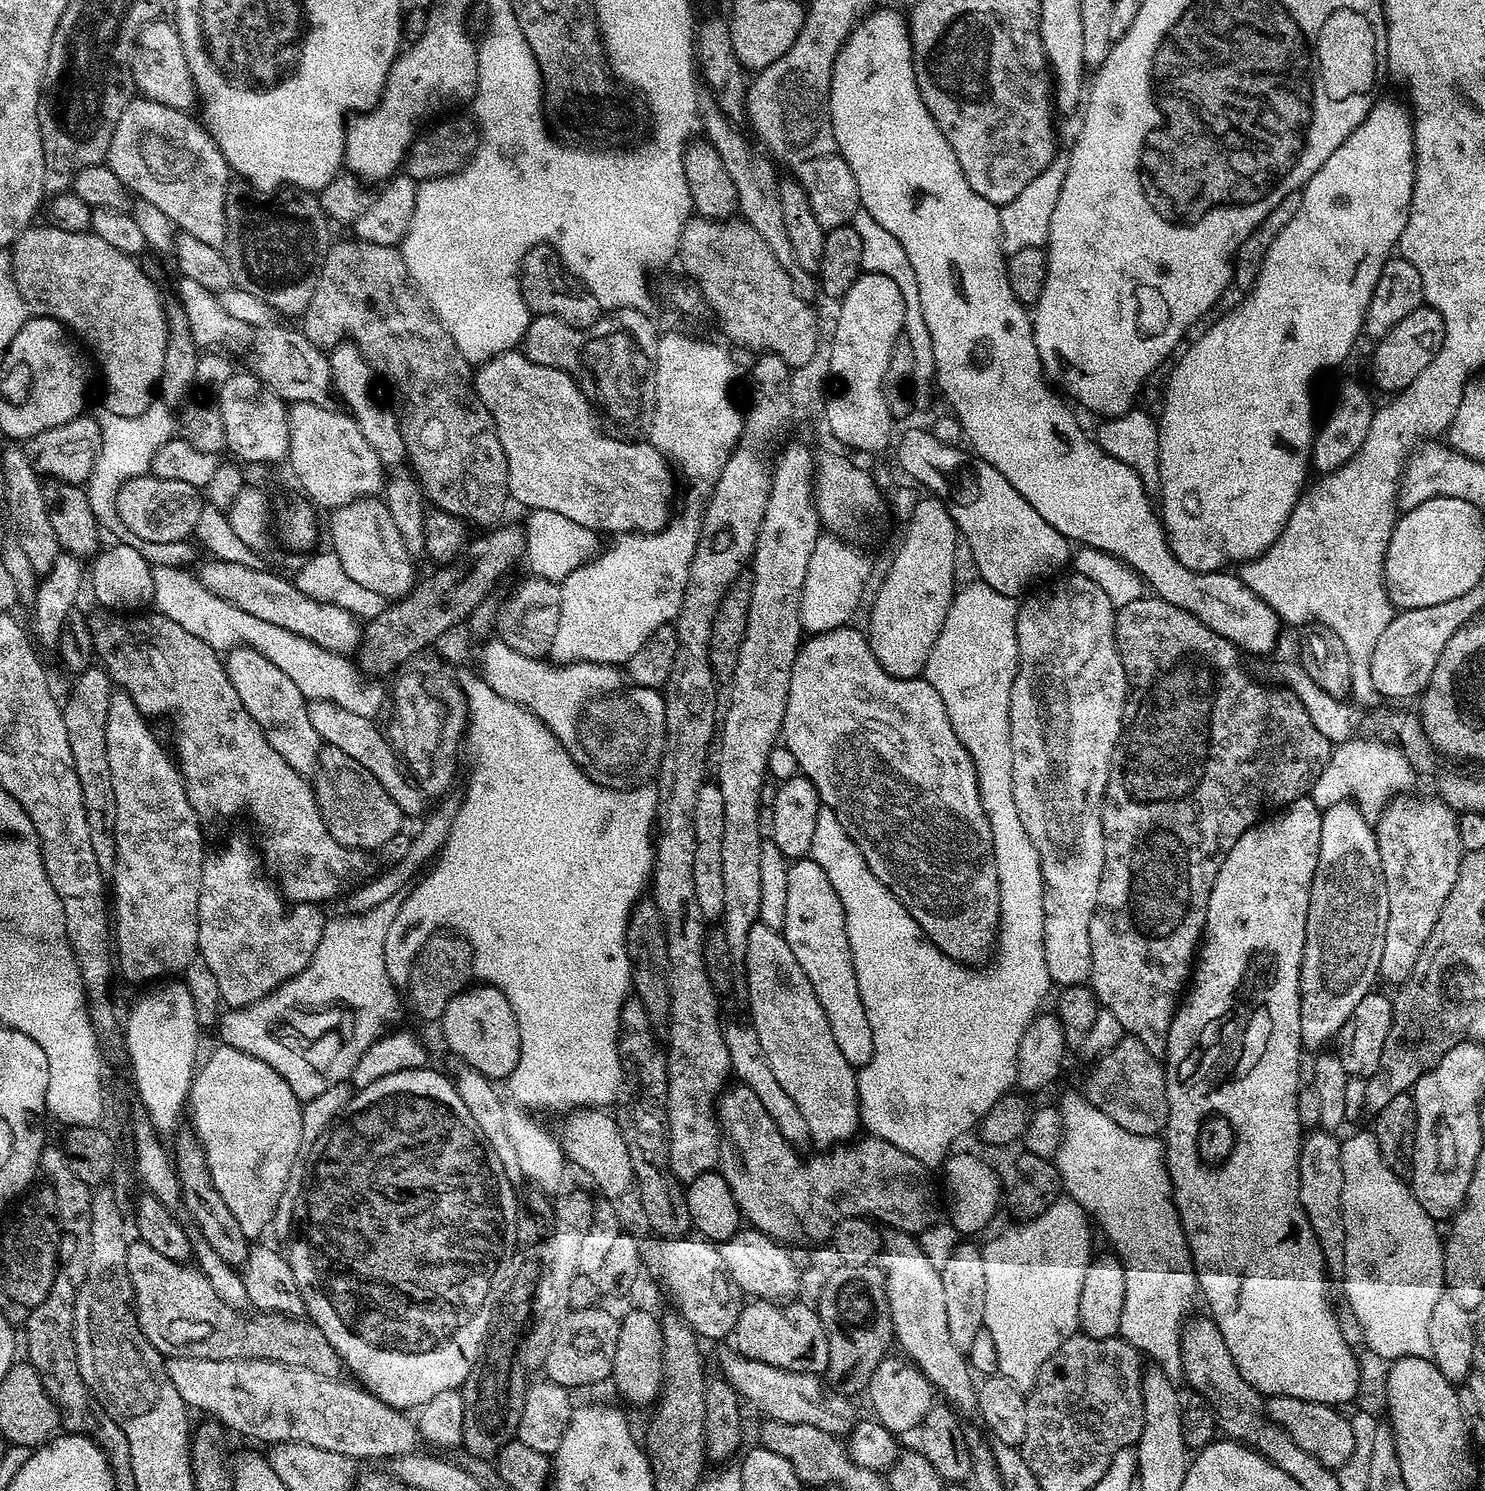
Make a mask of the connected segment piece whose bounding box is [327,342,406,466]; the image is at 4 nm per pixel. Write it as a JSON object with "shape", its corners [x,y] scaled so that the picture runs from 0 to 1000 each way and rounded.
{"shape":[[[230,229],[220,237],[224,249],[224,259],[226,265],[229,266],[229,268],[232,274],[237,278],[241,288],[244,288],[244,294],[249,296],[249,299],[253,302],[256,311],[259,313],[269,313],[273,311],[273,304],[272,302],[272,294],[271,288],[267,282],[267,277],[263,273],[257,272],[253,269],[253,263],[251,261],[252,250],[246,240],[243,237],[240,231],[236,229]]]}

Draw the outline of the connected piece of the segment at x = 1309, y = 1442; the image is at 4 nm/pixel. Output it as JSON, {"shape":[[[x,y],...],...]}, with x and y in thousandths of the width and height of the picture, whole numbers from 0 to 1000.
{"shape":[[[855,936],[853,939],[854,950],[869,962],[875,971],[879,975],[888,978],[893,984],[898,986],[902,985],[912,975],[912,959],[910,953],[904,950],[902,944],[888,940],[879,940],[877,938]]]}

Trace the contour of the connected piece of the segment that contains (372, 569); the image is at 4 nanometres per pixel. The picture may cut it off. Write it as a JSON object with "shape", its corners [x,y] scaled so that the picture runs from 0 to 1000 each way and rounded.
{"shape":[[[245,333],[231,338],[230,341],[223,341],[222,346],[224,346],[221,349],[221,359],[224,362],[222,368],[226,370],[234,387],[261,401],[271,401],[278,396],[281,388],[277,382],[279,373],[273,369],[271,358],[268,358],[265,347],[263,347],[263,342],[258,335]]]}

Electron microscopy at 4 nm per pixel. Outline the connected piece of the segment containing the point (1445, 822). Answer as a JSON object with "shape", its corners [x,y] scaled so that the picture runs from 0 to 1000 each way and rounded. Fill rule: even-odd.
{"shape":[[[943,535],[935,539],[929,545],[928,553],[926,555],[936,605],[933,618],[933,634],[931,634],[929,655],[935,657],[937,661],[945,660],[945,657],[952,651],[952,645],[955,645],[956,638],[960,634],[960,629],[963,629],[963,624],[966,624],[966,618],[968,618],[968,613],[971,613],[971,608],[974,602],[976,602],[976,597],[979,597],[979,592],[982,592],[983,575],[987,572],[983,567],[980,553],[982,547],[976,541],[972,539],[969,535],[965,535],[965,537],[945,536],[948,535]]]}

